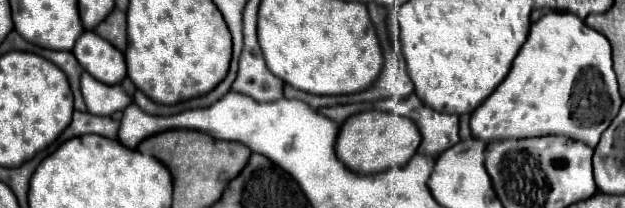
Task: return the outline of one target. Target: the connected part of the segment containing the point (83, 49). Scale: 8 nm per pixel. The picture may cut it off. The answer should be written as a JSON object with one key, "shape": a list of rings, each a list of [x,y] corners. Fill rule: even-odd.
{"shape":[[[83,32],[73,48],[73,54],[83,70],[93,74],[99,82],[119,84],[127,74],[123,52],[95,32]]]}

